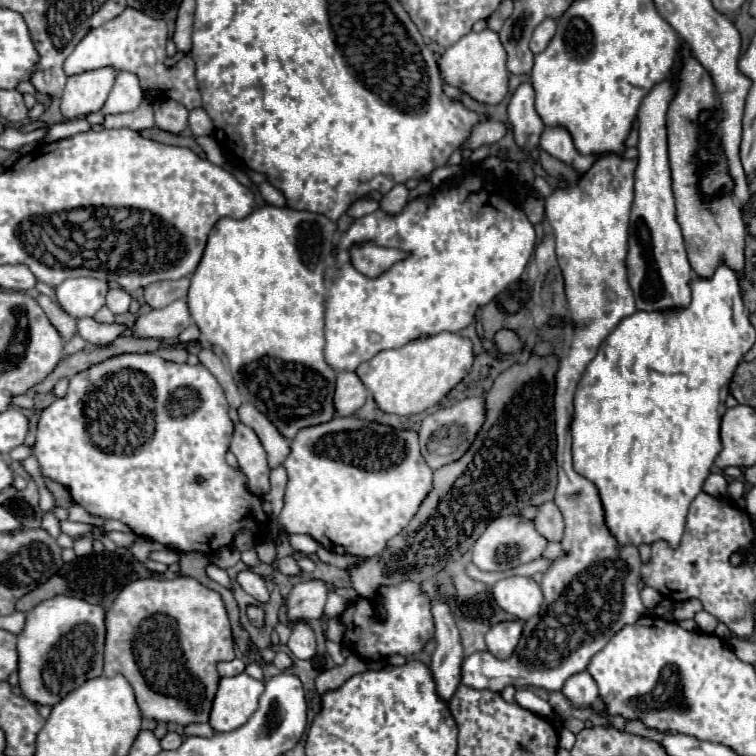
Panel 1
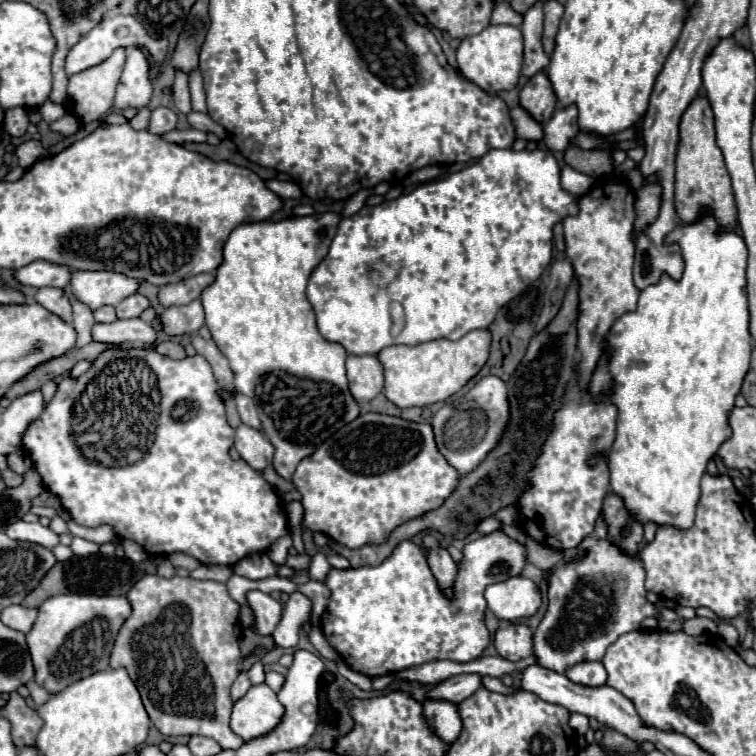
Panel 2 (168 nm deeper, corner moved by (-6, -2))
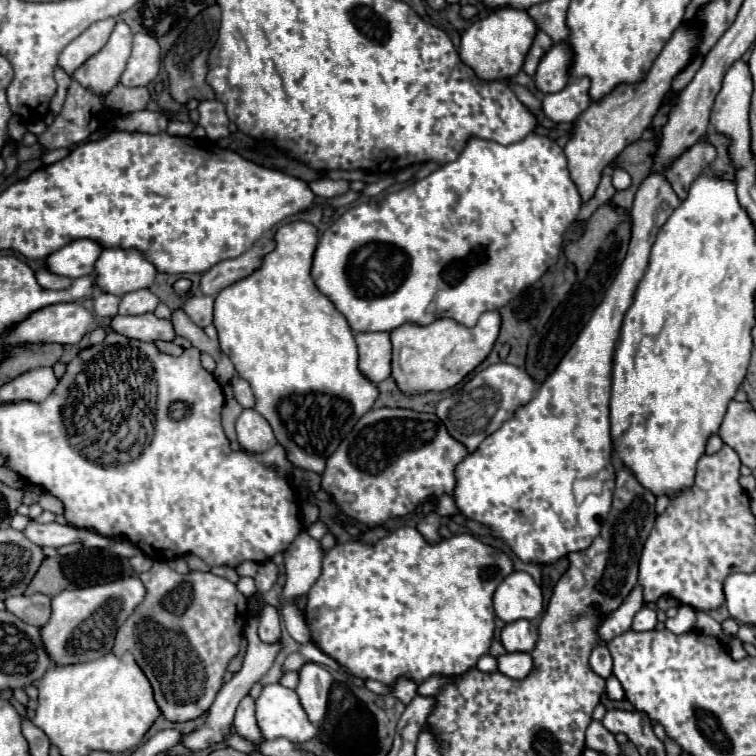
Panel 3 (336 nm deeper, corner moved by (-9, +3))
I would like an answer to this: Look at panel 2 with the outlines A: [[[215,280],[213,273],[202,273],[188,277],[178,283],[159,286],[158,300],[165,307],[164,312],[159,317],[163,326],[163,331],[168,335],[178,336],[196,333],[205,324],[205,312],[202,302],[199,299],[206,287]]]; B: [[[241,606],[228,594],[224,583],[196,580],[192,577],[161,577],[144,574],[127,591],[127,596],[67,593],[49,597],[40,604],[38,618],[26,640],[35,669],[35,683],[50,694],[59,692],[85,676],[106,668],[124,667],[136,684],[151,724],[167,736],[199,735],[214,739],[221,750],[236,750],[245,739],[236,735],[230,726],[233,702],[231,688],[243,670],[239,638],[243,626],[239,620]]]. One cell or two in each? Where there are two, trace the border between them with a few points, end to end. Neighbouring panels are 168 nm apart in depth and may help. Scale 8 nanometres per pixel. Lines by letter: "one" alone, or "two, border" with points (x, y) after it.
A: two, border (198, 298), (185, 304), (167, 306), (165, 308)
B: two, border (127, 596), (132, 609), (115, 636), (108, 658), (109, 667)

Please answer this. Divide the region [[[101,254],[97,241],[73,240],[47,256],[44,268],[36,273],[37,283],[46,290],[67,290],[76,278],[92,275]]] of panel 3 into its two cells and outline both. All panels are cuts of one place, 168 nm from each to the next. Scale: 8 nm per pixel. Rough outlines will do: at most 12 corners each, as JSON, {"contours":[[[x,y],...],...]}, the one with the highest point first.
{"contours":[[[97,241],[69,242],[44,268],[71,281],[92,275],[102,254]],[[45,268],[36,273],[37,283],[46,290],[67,290],[70,278]]]}

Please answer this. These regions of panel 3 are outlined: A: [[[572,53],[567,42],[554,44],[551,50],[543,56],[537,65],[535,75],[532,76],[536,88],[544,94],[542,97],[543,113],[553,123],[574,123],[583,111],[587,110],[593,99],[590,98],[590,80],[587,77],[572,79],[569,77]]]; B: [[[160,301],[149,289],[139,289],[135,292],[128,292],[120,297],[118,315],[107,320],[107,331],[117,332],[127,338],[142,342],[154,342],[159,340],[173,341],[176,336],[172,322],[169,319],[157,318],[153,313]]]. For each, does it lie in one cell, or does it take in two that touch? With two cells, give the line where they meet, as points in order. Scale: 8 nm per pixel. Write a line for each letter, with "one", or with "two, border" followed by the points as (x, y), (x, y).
A: two, border (571, 78), (561, 89), (544, 95)
B: two, border (152, 313), (135, 314), (118, 315)

